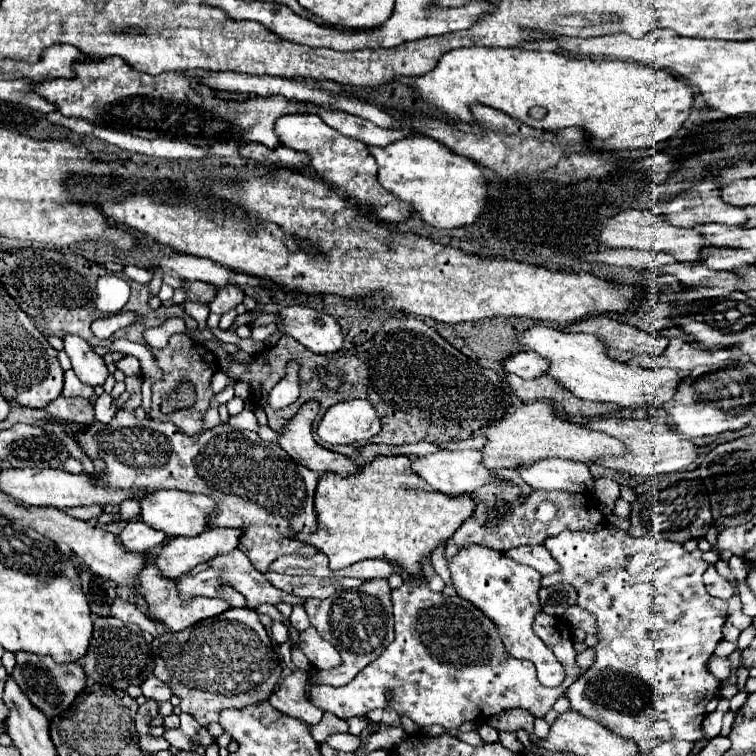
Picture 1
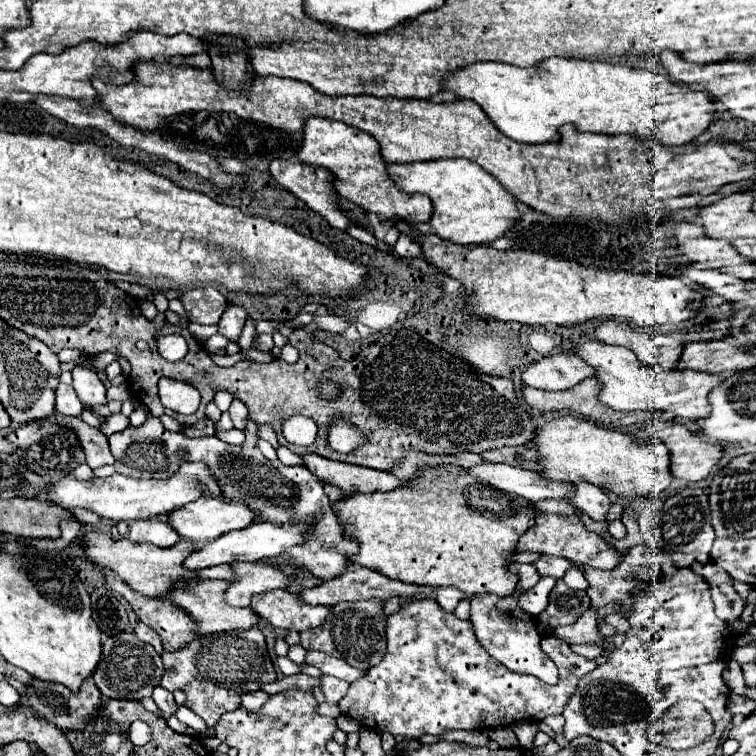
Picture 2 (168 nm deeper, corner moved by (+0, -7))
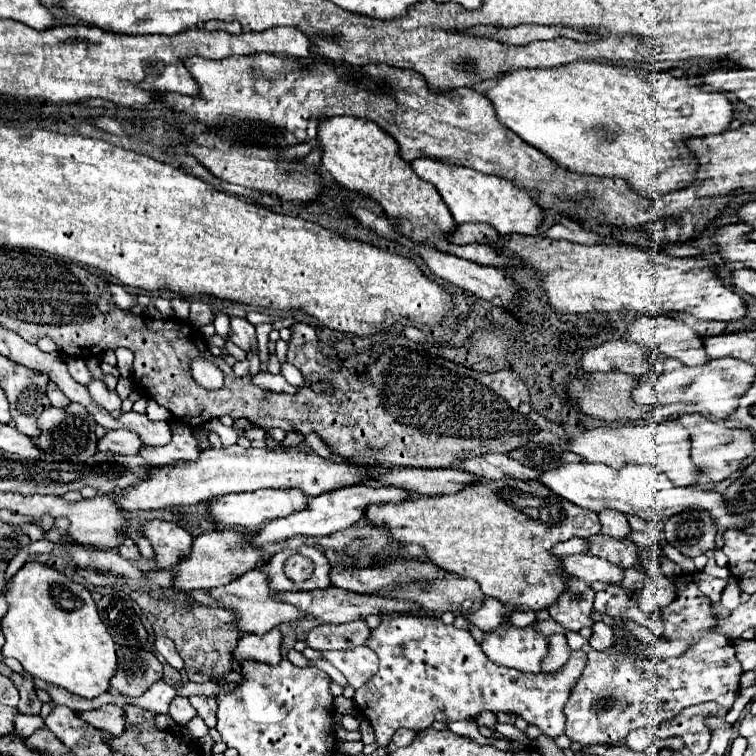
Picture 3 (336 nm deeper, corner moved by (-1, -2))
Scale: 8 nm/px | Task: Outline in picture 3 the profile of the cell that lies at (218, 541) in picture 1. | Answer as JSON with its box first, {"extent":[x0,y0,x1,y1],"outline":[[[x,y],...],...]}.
{"extent":[253,484,415,544],"outline":[[[357,484],[357,486],[349,486],[349,488],[341,488],[341,490],[333,490],[321,496],[315,496],[309,500],[309,508],[289,514],[287,518],[277,518],[277,520],[269,520],[265,524],[265,528],[255,534],[253,542],[255,544],[267,544],[267,542],[281,542],[287,540],[295,534],[303,534],[303,536],[327,536],[339,530],[345,530],[353,524],[357,524],[359,520],[365,518],[367,506],[371,504],[387,504],[387,502],[403,502],[403,500],[411,500],[415,494],[407,494],[405,490],[397,490],[397,486],[365,486],[365,484]]]}

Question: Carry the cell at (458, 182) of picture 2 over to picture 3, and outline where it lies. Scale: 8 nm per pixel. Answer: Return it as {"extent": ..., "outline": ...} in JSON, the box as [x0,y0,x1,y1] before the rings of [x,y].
{"extent":[411,158,543,236],"outline":[[[417,158],[415,162],[411,162],[411,168],[421,180],[427,180],[437,188],[437,192],[441,194],[443,202],[447,204],[457,224],[485,222],[505,236],[513,232],[533,234],[543,222],[543,208],[535,200],[537,192],[535,190],[527,192],[521,186],[515,186],[507,178],[481,174],[465,166],[451,166],[451,164],[433,160],[433,158]]]}

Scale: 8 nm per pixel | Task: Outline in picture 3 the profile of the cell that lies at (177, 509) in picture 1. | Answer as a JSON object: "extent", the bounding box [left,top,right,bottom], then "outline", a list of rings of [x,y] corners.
{"extent":[207,490,307,530],"outline":[[[255,490],[255,492],[241,492],[241,494],[227,494],[223,498],[217,498],[215,502],[209,502],[209,512],[207,516],[225,526],[241,526],[245,530],[255,530],[257,526],[275,520],[275,518],[285,518],[291,512],[299,512],[307,506],[307,494],[303,490]]]}

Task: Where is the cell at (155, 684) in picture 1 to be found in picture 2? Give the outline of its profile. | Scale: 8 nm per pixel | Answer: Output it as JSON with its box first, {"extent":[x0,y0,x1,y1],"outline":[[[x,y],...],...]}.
{"extent":[152,687,176,715],"outline":[[[154,687],[154,693],[152,693],[152,699],[154,703],[158,705],[158,709],[164,713],[164,715],[172,715],[176,711],[176,703],[174,703],[174,697],[172,697],[172,691],[164,689],[164,687]]]}

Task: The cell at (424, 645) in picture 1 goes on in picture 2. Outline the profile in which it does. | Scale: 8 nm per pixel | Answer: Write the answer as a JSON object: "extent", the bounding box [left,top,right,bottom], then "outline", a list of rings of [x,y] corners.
{"extent":[338,599,596,739],"outline":[[[434,599],[404,603],[398,613],[388,617],[386,639],[388,647],[384,659],[376,667],[368,669],[362,679],[350,683],[348,693],[338,701],[338,709],[342,715],[352,717],[360,725],[390,731],[392,735],[404,735],[406,739],[418,739],[424,733],[440,735],[448,729],[506,727],[516,721],[542,721],[548,715],[558,715],[576,691],[578,679],[582,679],[596,667],[594,661],[586,661],[584,657],[574,655],[568,643],[560,641],[556,635],[544,635],[542,651],[560,669],[558,685],[546,685],[532,675],[512,673],[486,653],[486,649],[478,643],[472,623],[468,619],[458,619],[454,613],[444,611]]]}

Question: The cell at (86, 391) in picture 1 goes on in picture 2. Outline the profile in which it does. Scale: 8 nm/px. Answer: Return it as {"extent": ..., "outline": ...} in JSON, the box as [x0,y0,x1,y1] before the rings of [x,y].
{"extent":[56,383,84,417],"outline":[[[58,383],[58,387],[56,387],[56,413],[68,415],[68,417],[80,417],[82,409],[84,409],[84,405],[78,399],[74,387]]]}

